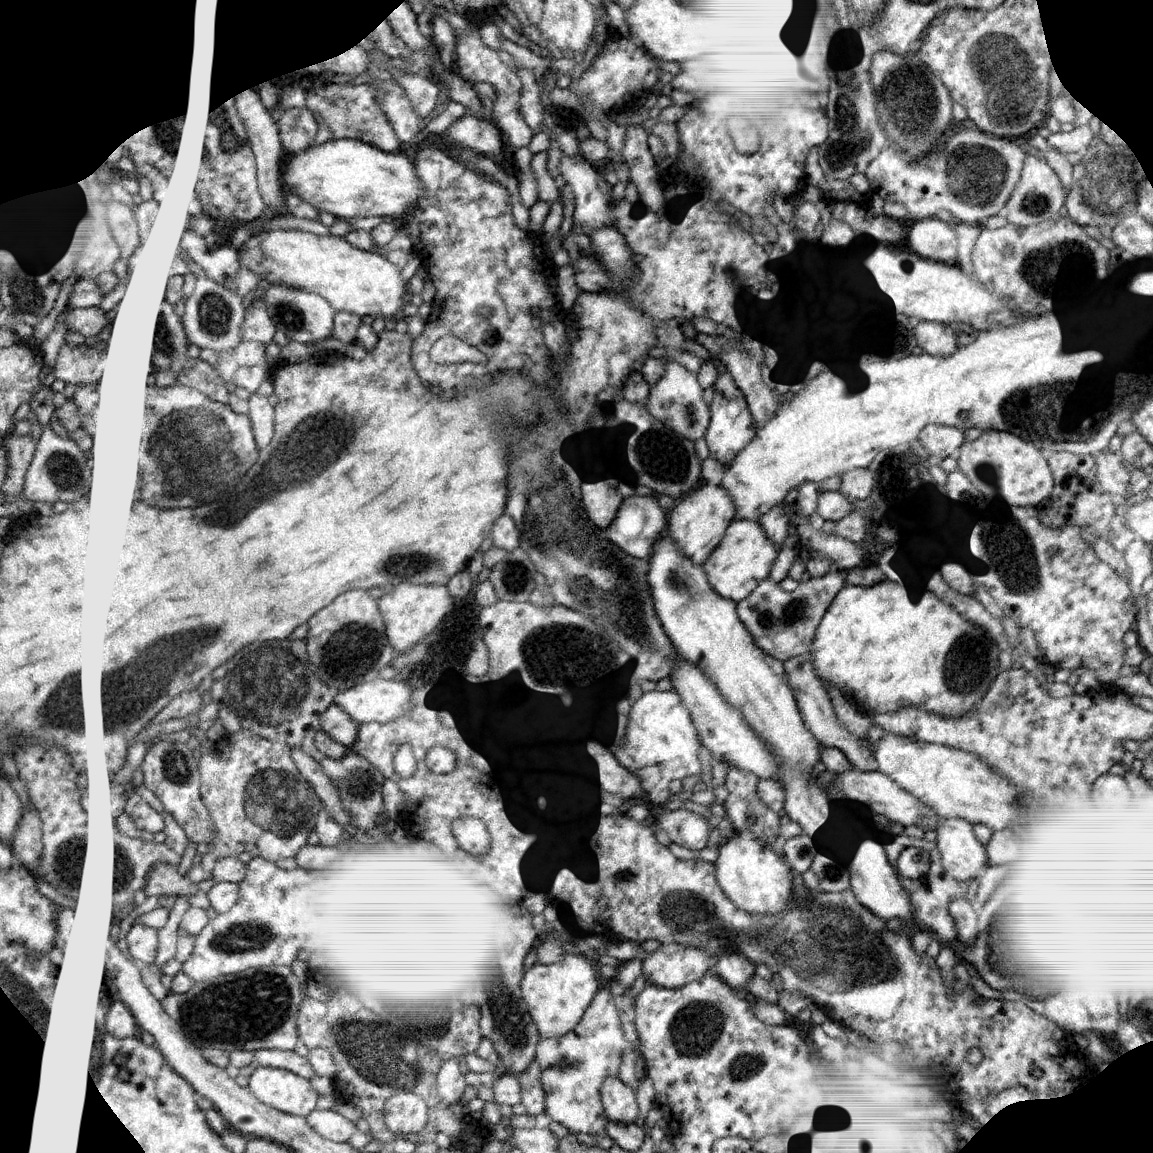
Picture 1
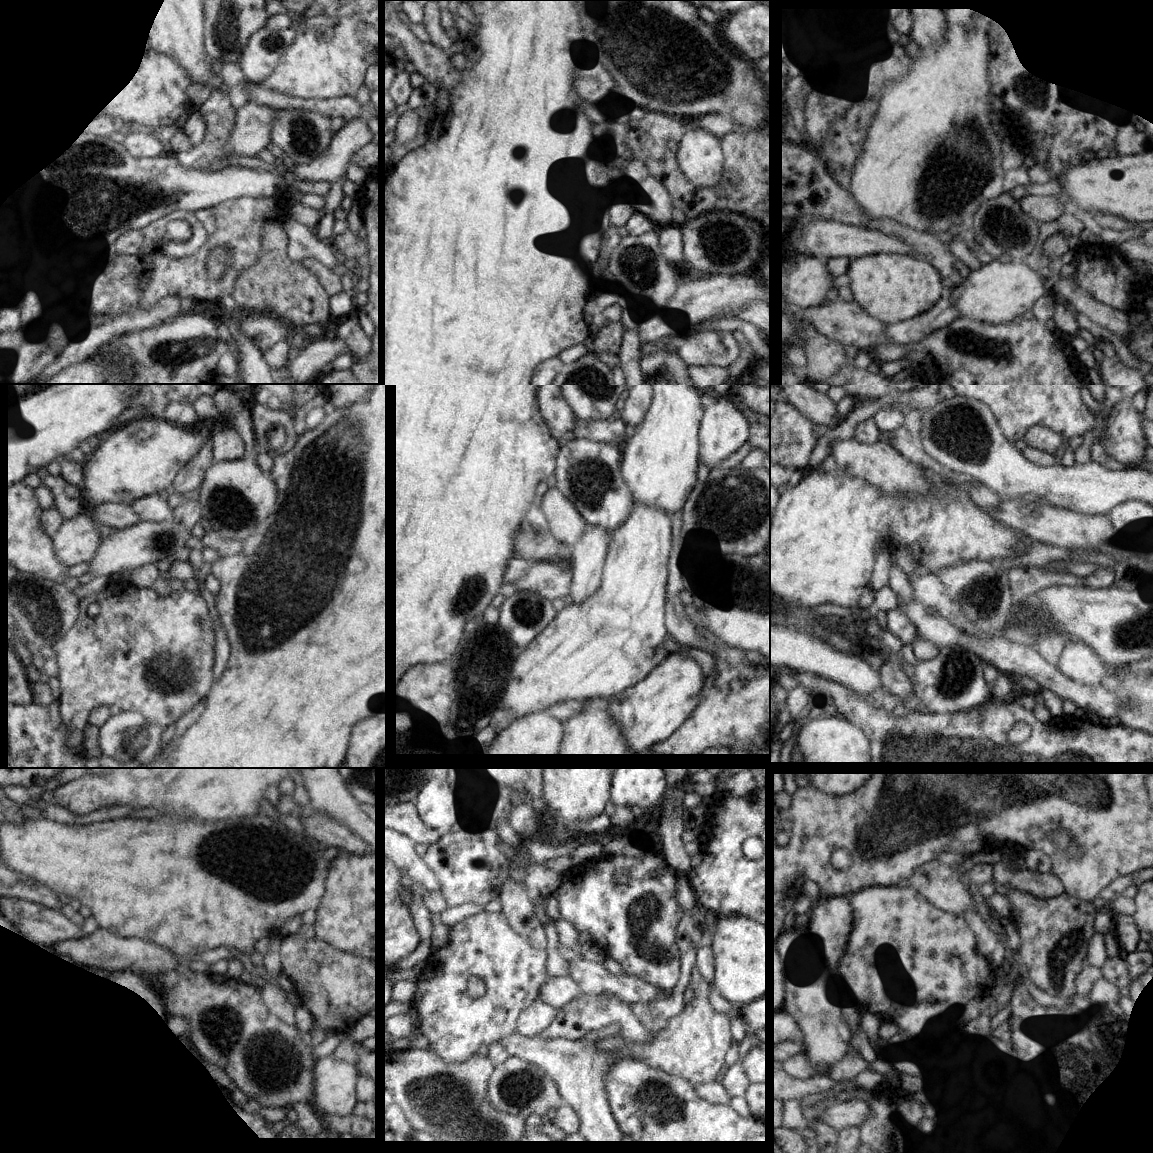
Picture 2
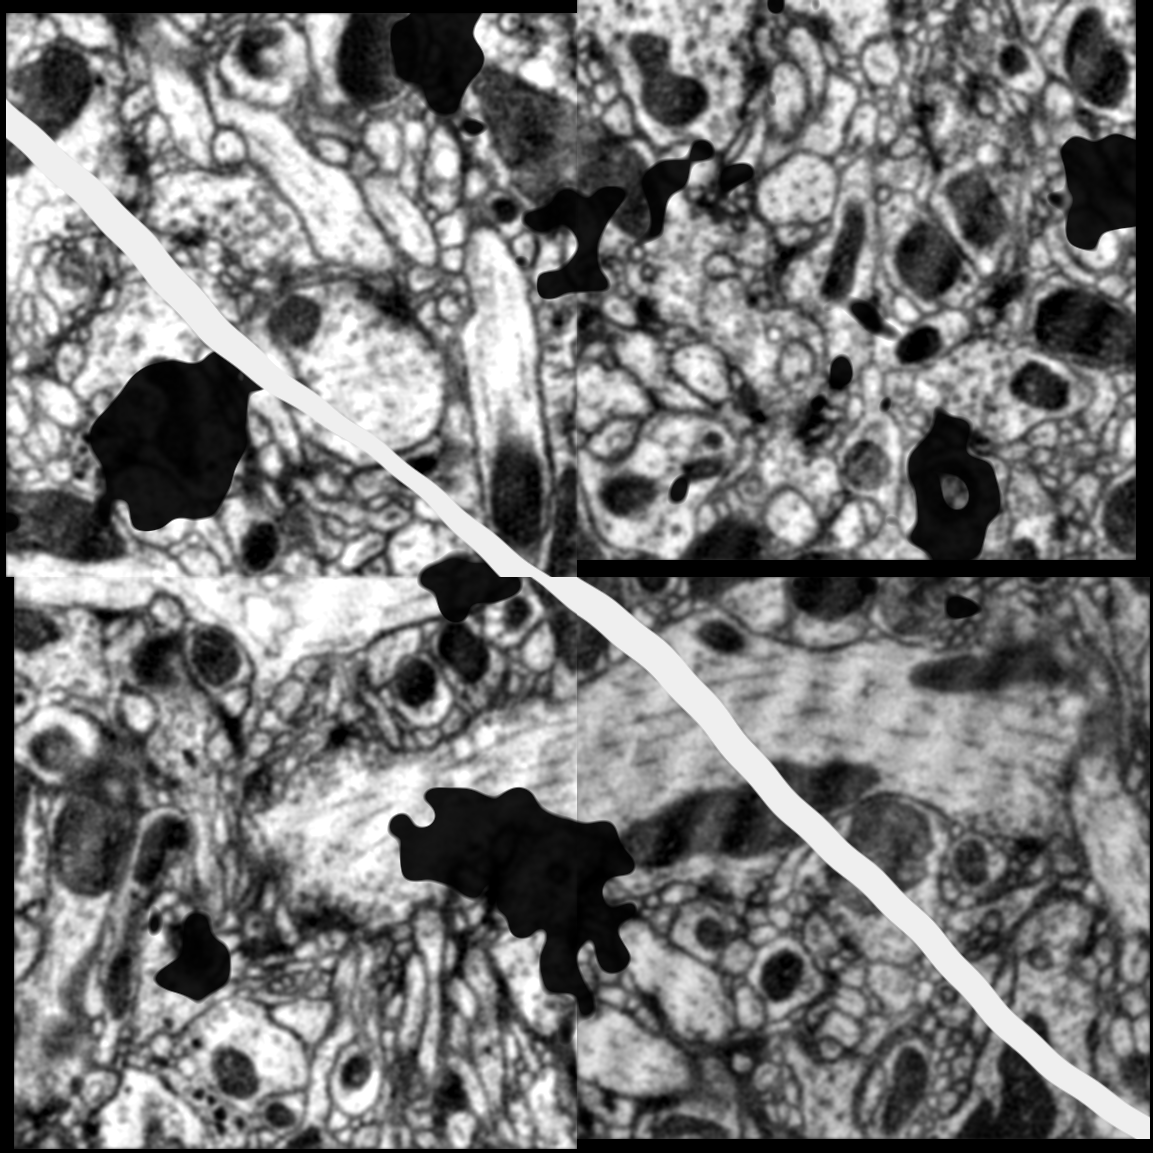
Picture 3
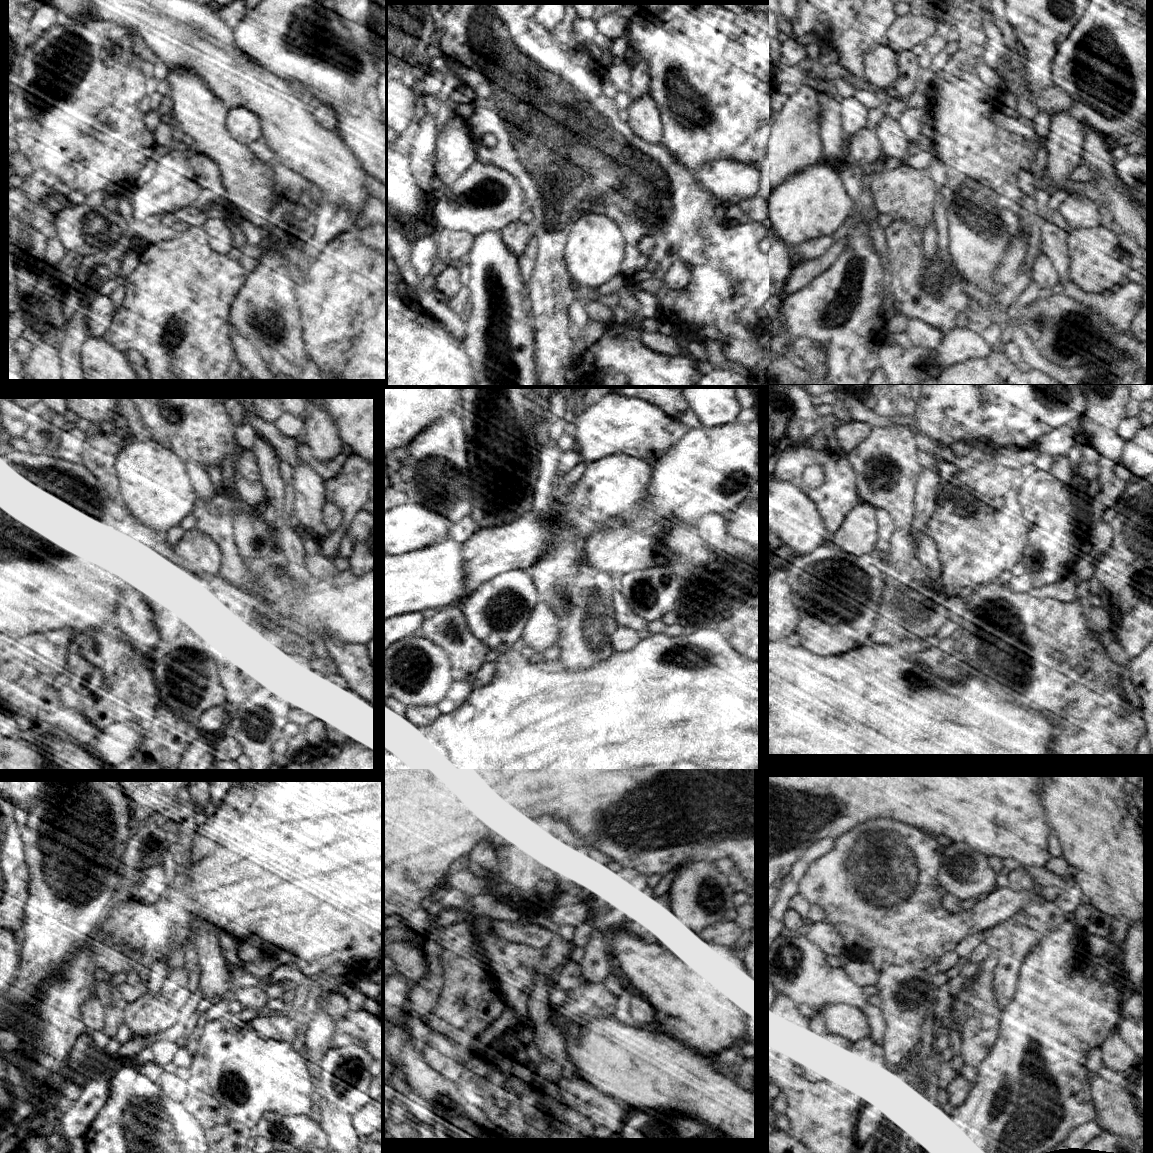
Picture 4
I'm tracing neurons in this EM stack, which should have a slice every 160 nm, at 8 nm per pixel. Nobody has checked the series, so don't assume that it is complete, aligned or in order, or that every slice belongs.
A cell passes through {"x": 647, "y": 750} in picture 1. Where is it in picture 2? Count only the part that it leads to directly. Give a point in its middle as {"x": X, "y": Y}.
{"x": 647, "y": 712}

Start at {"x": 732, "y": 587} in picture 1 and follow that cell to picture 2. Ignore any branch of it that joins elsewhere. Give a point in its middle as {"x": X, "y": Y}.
{"x": 722, "y": 429}

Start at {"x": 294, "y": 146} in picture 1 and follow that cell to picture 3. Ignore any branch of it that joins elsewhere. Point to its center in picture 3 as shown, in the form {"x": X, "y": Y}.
{"x": 610, "y": 1110}

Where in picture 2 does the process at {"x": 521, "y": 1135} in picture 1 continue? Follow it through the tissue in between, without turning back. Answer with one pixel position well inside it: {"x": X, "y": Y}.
{"x": 839, "y": 1115}

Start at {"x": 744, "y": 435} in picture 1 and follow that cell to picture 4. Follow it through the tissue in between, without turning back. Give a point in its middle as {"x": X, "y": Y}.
{"x": 395, "y": 629}

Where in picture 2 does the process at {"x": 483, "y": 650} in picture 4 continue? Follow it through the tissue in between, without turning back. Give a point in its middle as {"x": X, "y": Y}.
{"x": 610, "y": 431}

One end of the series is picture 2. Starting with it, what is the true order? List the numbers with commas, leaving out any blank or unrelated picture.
2, 4, 3, 1

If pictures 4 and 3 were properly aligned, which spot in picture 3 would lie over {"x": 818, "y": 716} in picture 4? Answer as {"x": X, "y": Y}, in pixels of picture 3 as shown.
{"x": 820, "y": 714}

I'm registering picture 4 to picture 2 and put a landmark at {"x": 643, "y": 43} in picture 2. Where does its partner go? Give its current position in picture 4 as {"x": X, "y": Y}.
{"x": 82, "y": 841}

